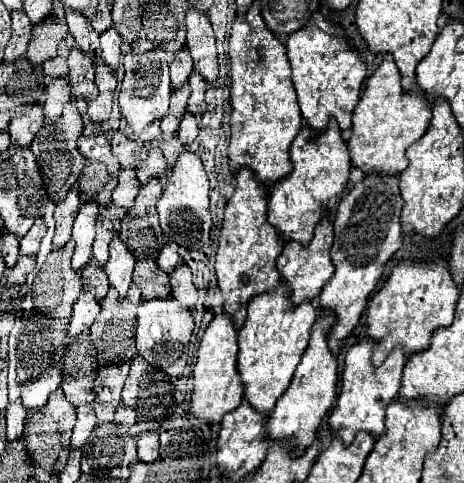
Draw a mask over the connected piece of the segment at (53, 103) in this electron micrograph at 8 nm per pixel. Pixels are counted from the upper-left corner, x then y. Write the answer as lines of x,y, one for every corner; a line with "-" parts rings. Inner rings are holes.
66,78
50,80
50,84
46,88
46,102
42,104
46,124
52,124
62,116
62,108
70,102
70,96
72,94
70,94
70,86
68,86

